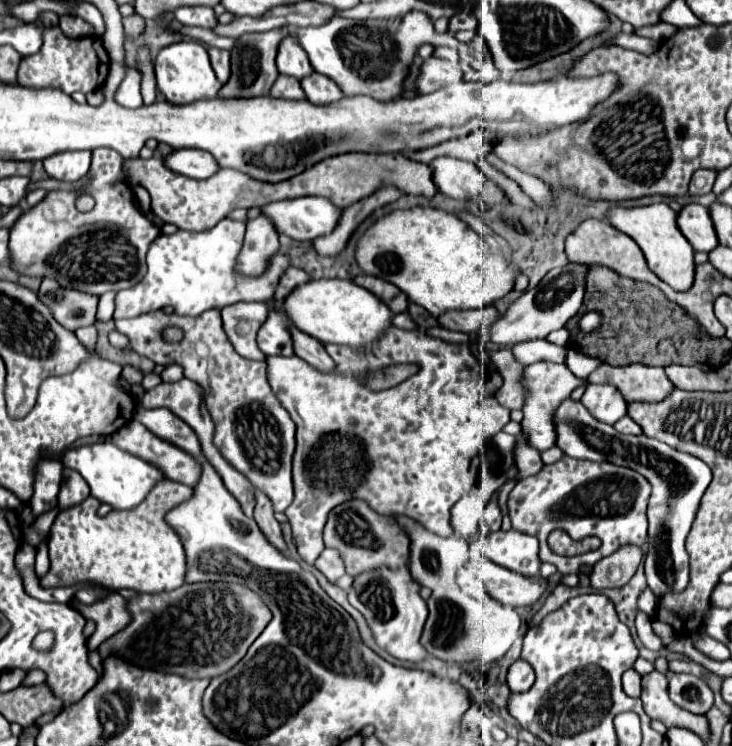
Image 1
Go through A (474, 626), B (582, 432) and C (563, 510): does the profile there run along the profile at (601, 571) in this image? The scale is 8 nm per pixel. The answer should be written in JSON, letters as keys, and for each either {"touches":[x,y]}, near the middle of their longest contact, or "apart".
{"A":"apart","B":{"touches":[644,553]},"C":{"touches":[616,550]}}

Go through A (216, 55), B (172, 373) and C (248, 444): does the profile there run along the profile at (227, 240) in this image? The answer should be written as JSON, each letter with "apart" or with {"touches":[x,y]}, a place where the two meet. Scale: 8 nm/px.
{"A":"apart","B":"apart","C":{"touches":[195,315]}}

